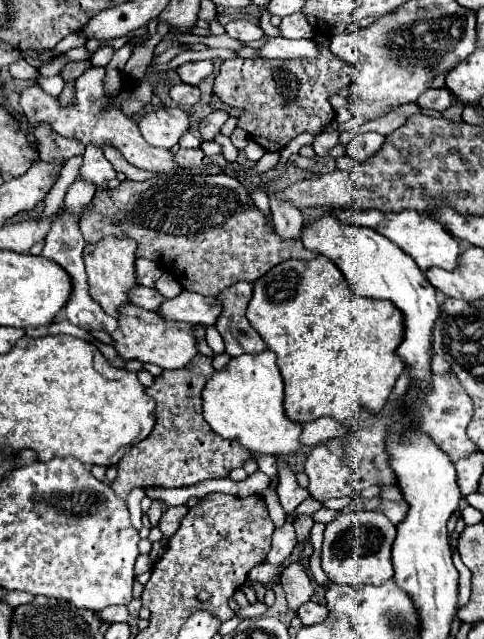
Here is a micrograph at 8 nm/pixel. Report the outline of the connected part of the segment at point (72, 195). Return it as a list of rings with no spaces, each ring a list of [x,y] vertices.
[[[77,177],[73,181],[73,185],[69,187],[69,191],[67,191],[65,199],[63,199],[63,205],[59,209],[65,211],[65,207],[69,207],[69,211],[81,211],[81,207],[87,205],[93,199],[95,191],[97,191],[95,183],[85,181],[83,177]]]

